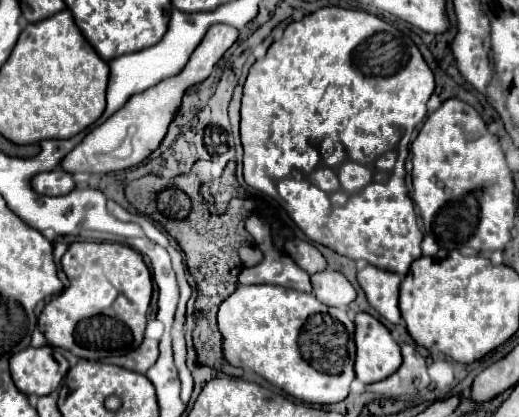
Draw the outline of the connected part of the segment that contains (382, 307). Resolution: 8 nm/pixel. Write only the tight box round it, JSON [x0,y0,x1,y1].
[357,265,403,323]

